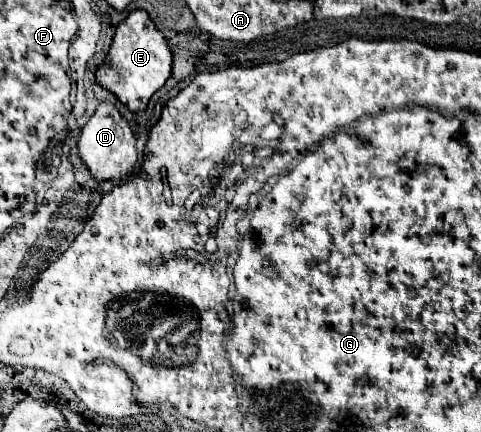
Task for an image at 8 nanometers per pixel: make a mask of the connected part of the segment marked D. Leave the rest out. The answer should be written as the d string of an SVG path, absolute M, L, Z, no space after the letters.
M100 103L78 137L78 155L98 183L128 179L136 165L136 137L112 103Z

